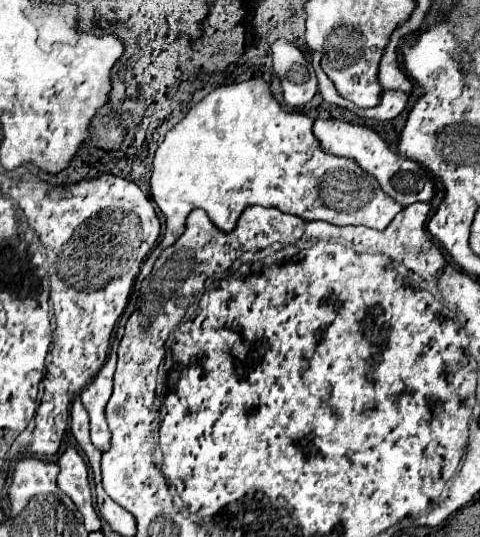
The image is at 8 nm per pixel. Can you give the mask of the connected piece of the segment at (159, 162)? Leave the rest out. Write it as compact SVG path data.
M250 79L250 81L242 81L242 83L216 87L200 103L196 103L176 127L172 127L166 133L164 141L156 149L154 171L152 171L152 179L150 179L150 193L152 193L154 201L158 203L158 207L162 209L162 213L166 215L166 235L164 235L162 243L146 257L140 273L136 277L132 296L117 325L115 336L117 344L112 344L104 367L94 377L94 381L80 393L82 405L86 407L86 411L90 415L92 443L100 451L106 451L110 445L110 431L108 431L108 425L104 419L104 407L112 395L118 343L124 335L124 328L130 315L136 310L141 283L151 273L162 249L174 245L176 239L184 233L184 221L192 209L196 209L196 207L204 209L211 217L212 223L216 227L220 227L222 231L230 231L236 225L236 221L232 221L232 219L238 219L246 205L278 207L280 211L298 215L306 221L320 219L320 221L328 221L334 225L366 225L372 229L384 229L396 217L396 213L402 209L402 205L398 205L388 195L384 195L384 191L372 191L372 199L368 199L368 203L364 203L364 207L360 207L360 211L336 211L336 183L340 183L340 175L360 175L360 179L364 179L364 171L350 159L334 157L334 155L322 151L316 137L312 135L312 123L314 121L310 117L284 111L280 107L280 103L272 97L270 87L264 79Z

